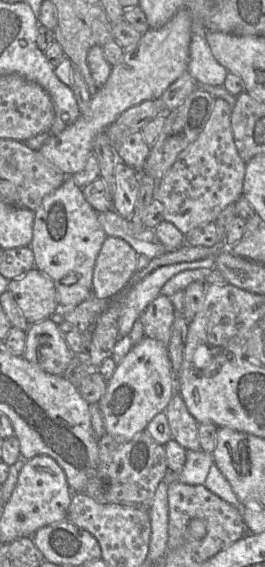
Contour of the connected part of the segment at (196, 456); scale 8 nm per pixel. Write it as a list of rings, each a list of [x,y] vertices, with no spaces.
[[[187,450],[186,462],[182,471],[179,474],[167,472],[162,481],[167,485],[172,481],[179,481],[188,485],[204,485],[213,463],[212,454],[203,450]]]

